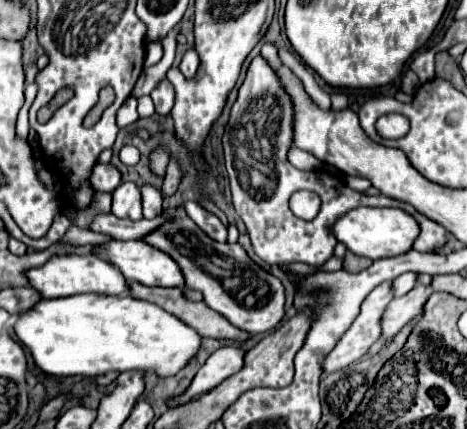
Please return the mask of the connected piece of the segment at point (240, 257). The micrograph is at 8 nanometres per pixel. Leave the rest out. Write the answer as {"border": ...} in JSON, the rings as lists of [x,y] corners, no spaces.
{"border":[[[183,208],[173,212],[175,220],[159,230],[151,232],[143,240],[151,246],[171,254],[185,276],[185,286],[191,290],[199,290],[209,308],[223,314],[233,326],[249,332],[249,334],[265,334],[273,332],[287,316],[285,310],[285,286],[279,278],[257,266],[245,252],[245,248],[235,244],[221,244],[211,240],[191,218],[187,218]]]}

